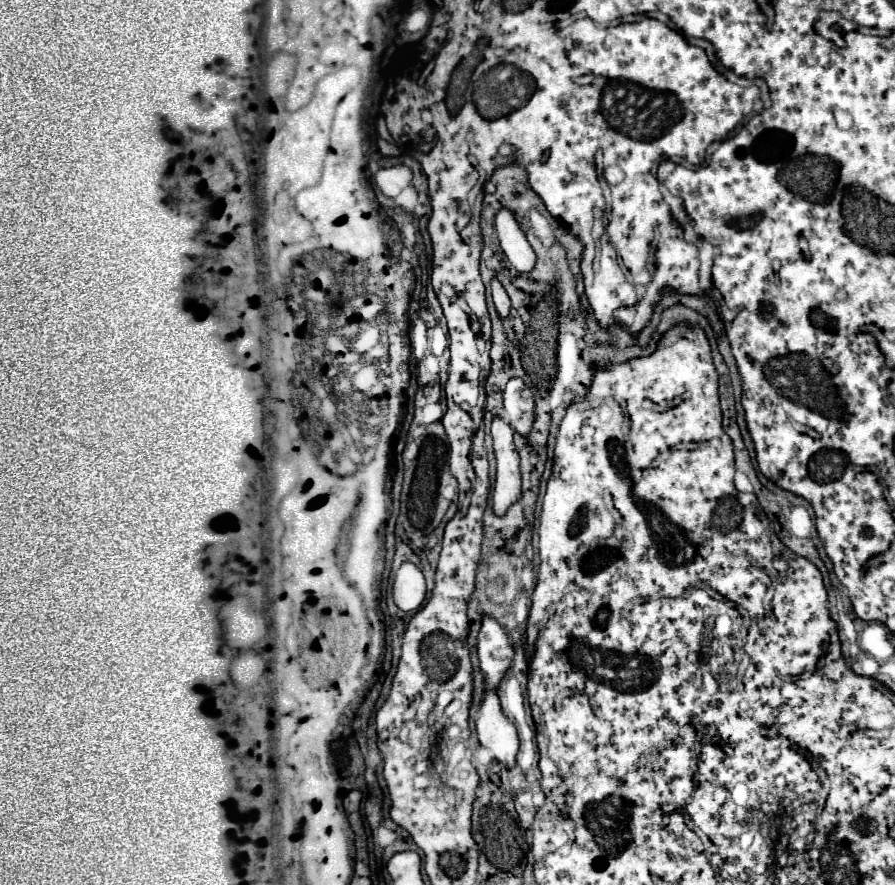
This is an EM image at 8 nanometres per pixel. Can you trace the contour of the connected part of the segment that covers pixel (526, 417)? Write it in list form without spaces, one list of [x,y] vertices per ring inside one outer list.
[[[518,377],[510,379],[504,389],[504,413],[508,425],[518,431],[522,437],[528,437],[534,425],[534,399],[522,397],[522,391],[526,389],[526,383]]]

